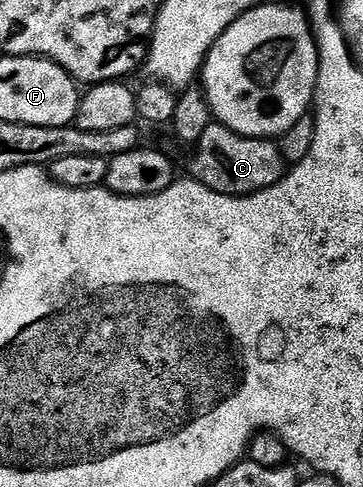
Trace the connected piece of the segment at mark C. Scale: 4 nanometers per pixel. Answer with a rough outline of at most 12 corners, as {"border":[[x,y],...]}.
{"border":[[214,123],[189,176],[243,197],[288,169],[273,140]]}

